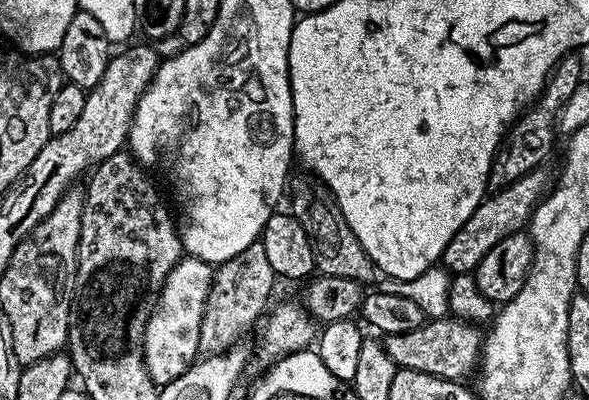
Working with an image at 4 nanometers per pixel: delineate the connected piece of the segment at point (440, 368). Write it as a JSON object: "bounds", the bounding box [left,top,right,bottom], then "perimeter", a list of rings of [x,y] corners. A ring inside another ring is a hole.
{"bounds":[384,317,484,380],"perimeter":[[[453,317],[430,319],[420,325],[420,329],[412,329],[409,333],[396,333],[385,336],[384,342],[388,349],[388,357],[399,369],[416,369],[416,373],[428,373],[432,377],[441,379],[465,380],[465,375],[473,376],[482,357],[482,341],[484,335],[475,324],[463,323]]]}

